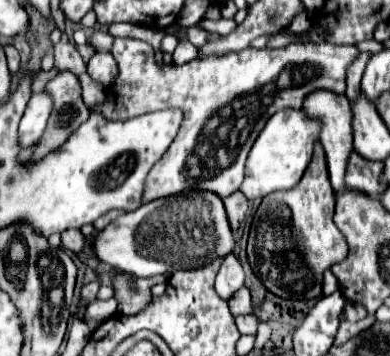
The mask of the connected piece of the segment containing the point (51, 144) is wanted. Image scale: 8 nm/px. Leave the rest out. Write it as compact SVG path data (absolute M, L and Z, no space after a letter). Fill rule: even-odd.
M59 71L45 87L53 97L53 113L47 131L39 139L33 161L55 151L65 139L89 119L89 109L81 99L81 83L71 71Z

